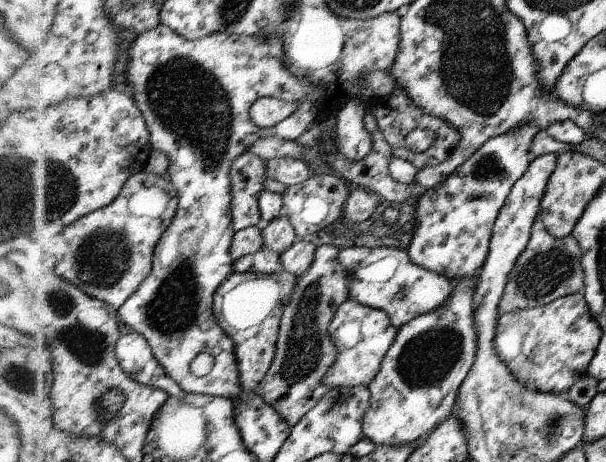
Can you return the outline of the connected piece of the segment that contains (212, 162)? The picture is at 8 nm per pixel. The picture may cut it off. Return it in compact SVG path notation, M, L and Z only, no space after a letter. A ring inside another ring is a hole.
M161 24L157 29L152 29L147 33L139 34L129 49L129 62L127 65L127 85L129 85L129 91L134 96L135 101L139 104L141 111L145 114L147 120L147 127L151 131L151 145L154 149L163 151L168 154L170 160L170 166L168 173L175 183L175 187L179 191L180 204L179 213L173 220L173 225L167 229L167 233L163 236L155 256L155 269L148 277L143 285L139 287L139 291L135 295L131 296L131 299L127 301L126 305L118 310L121 322L125 329L146 335L146 338L151 343L151 347L154 347L155 355L159 360L159 363L168 371L168 374L183 387L185 391L193 392L196 394L209 394L219 397L228 397L233 399L233 403L237 405L239 403L239 395L243 393L243 383L241 383L241 367L239 367L239 357L237 357L237 345L235 345L235 339L223 329L219 319L217 319L217 313L215 313L215 295L219 293L219 287L235 273L235 255L231 253L231 249L235 245L235 235L239 233L235 229L235 211L233 208L233 163L243 157L247 152L251 152L253 145L260 139L267 139L267 137L282 137L283 141L296 142L299 137L306 133L309 127L315 123L315 103L317 99L323 95L323 89L319 89L317 85L313 85L309 79L299 79L295 77L289 69L287 69L287 63L283 63L283 33L269 33L269 35L231 35L227 31L219 31L210 35L209 37L198 39L195 41L189 41L185 39L185 36L179 35L179 32L173 31L171 27ZM262 97L276 97L283 99L283 101L297 101L299 107L297 111L292 115L289 115L287 119L283 120L280 124L273 126L272 128L259 127L253 119L251 119L251 107L259 101ZM201 353L209 353L214 359L215 363L213 369L206 375L197 377L193 371L191 371L191 365L193 361L201 355Z

